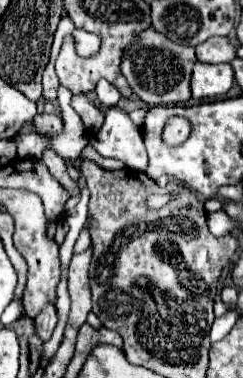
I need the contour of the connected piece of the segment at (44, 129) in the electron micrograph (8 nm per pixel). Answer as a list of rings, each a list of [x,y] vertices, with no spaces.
[[[37,115],[31,123],[27,123],[27,127],[23,127],[23,131],[37,131],[41,135],[55,135],[61,131],[61,127],[63,127],[63,123],[57,115]]]

